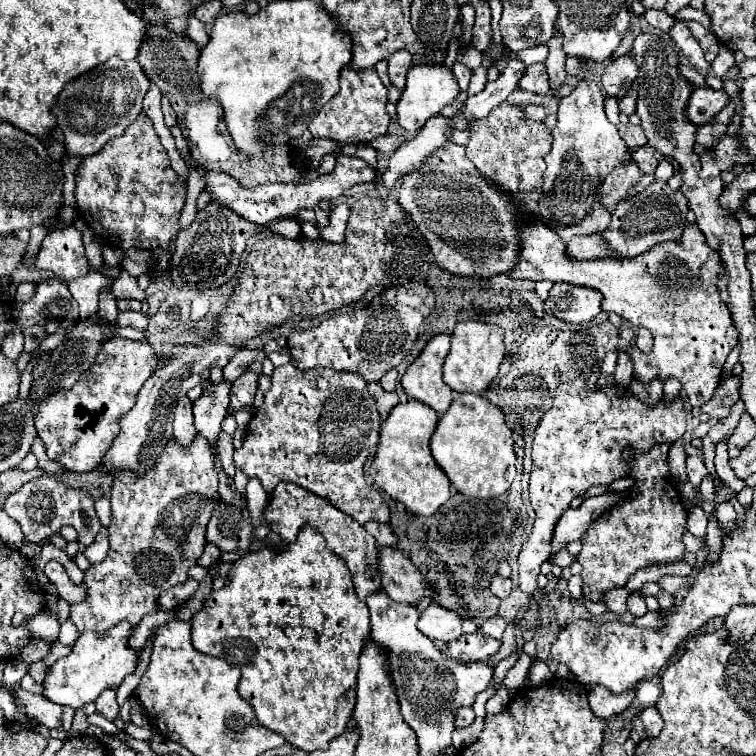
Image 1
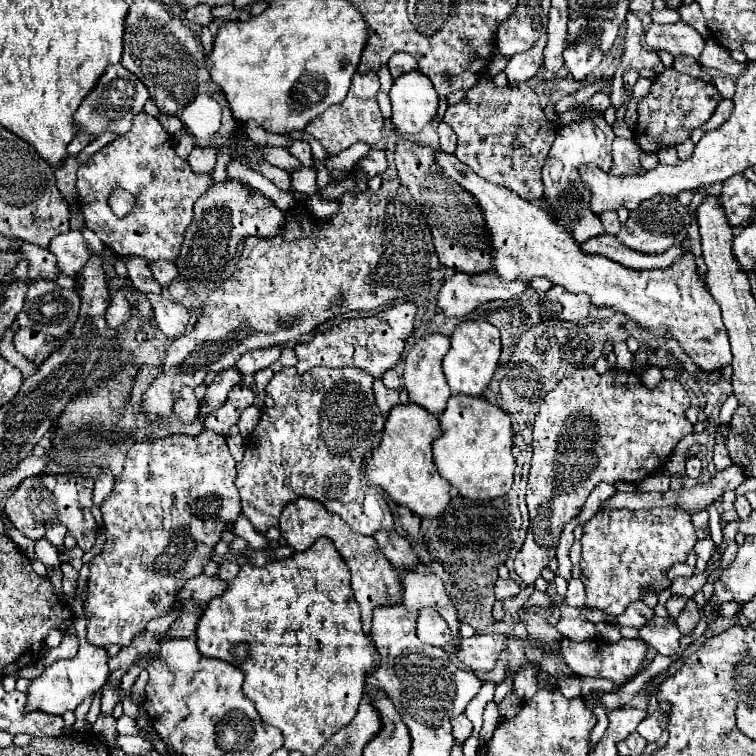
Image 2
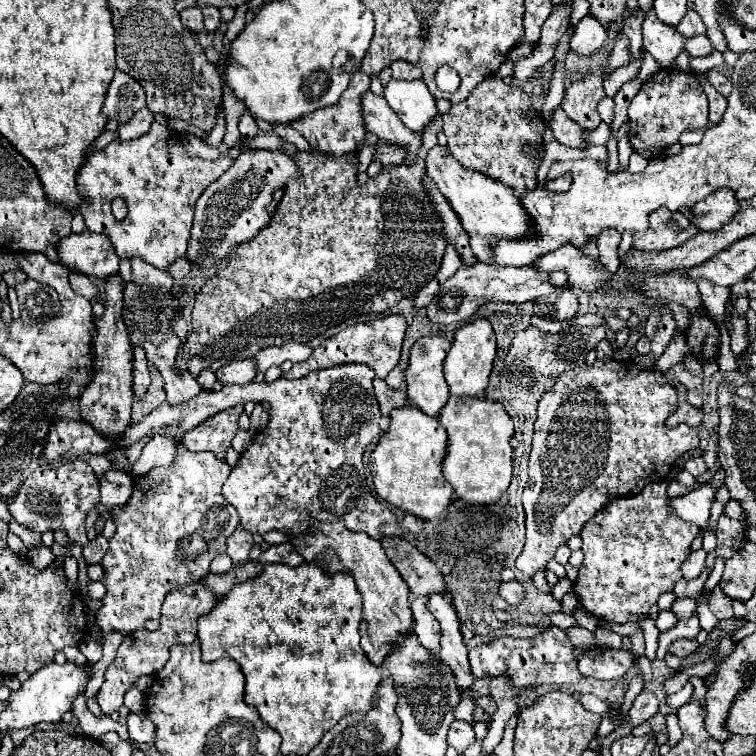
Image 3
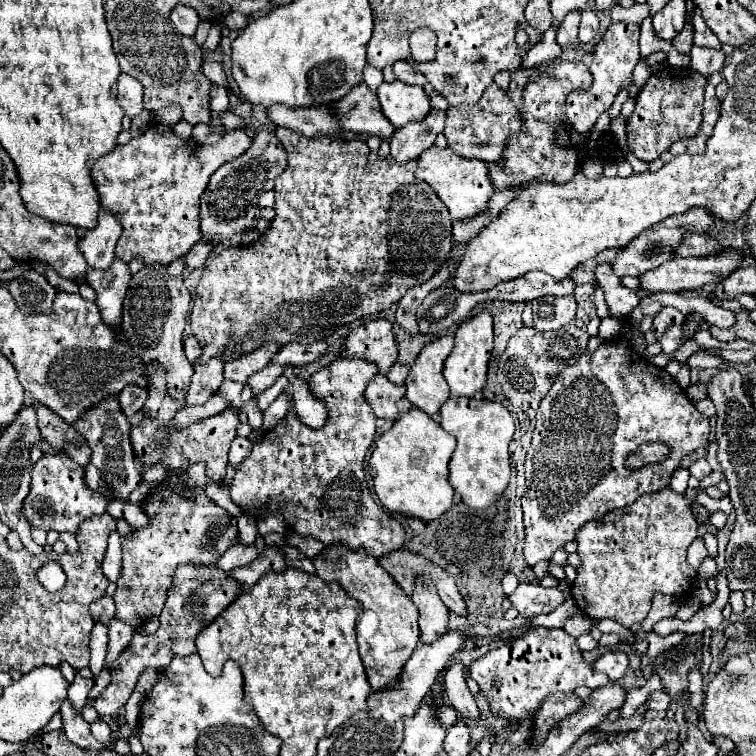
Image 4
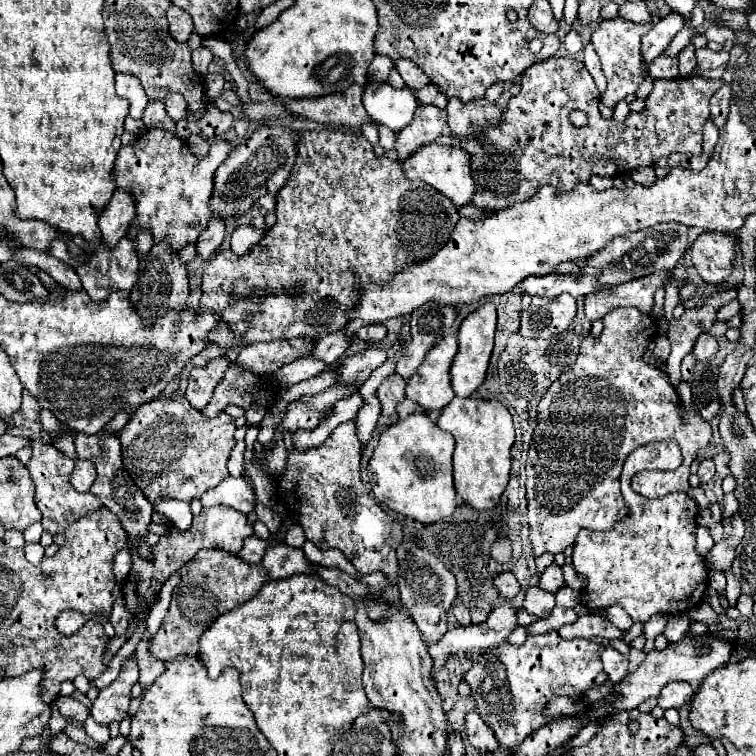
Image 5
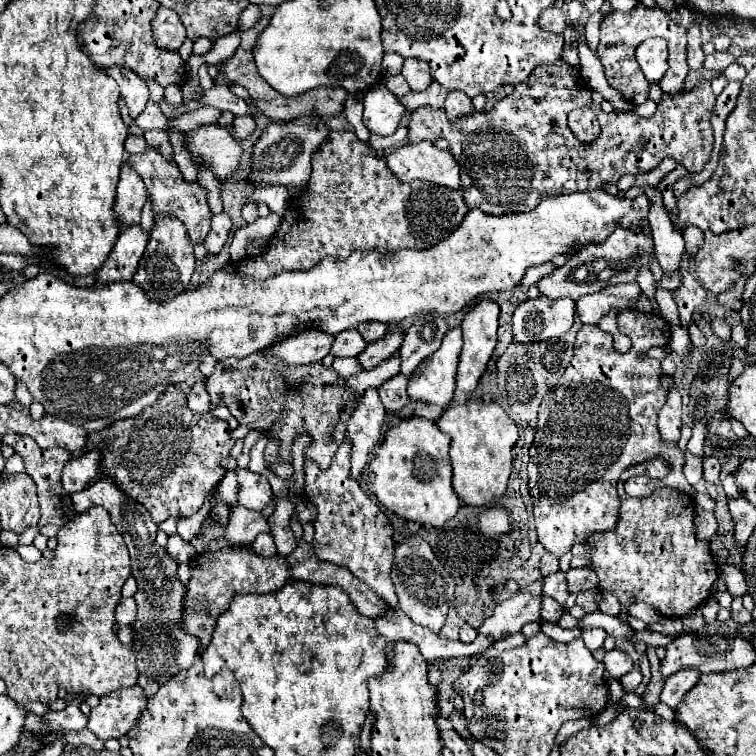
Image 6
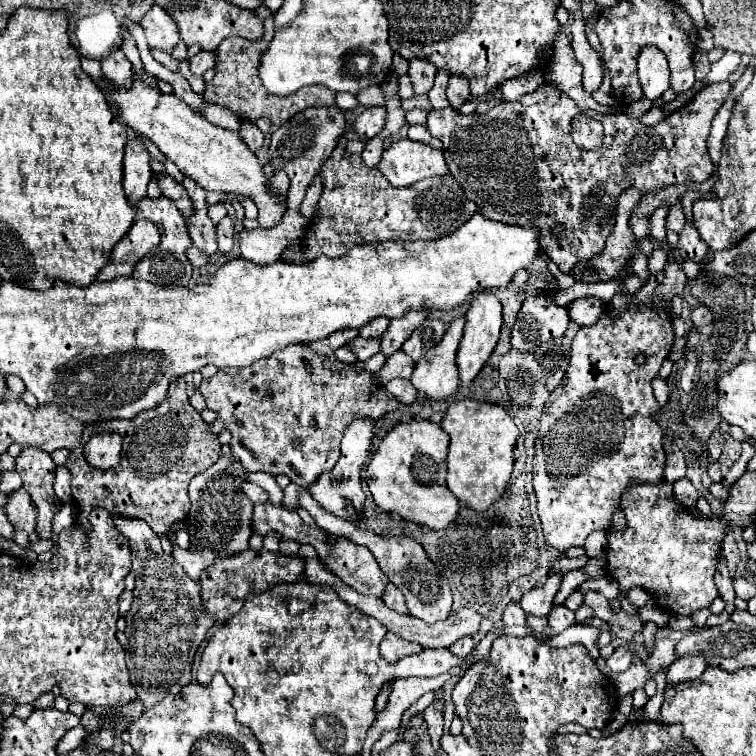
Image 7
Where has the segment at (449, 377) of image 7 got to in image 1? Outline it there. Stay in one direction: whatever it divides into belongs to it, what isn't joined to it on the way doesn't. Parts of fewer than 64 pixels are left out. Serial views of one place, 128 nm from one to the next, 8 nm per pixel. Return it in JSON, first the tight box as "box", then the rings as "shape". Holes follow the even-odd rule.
{"box":[402,334,452,414],"shape":[[[436,334],[422,348],[420,356],[408,366],[402,376],[404,392],[444,414],[452,402],[452,388],[442,380],[442,364],[450,352],[450,336]]]}

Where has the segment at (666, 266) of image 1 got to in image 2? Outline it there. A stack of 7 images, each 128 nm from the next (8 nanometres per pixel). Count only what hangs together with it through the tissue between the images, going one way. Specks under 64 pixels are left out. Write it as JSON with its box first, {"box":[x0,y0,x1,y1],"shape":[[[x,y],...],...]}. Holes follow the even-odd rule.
{"box":[436,150,732,372],"shape":[[[442,150],[436,152],[436,164],[446,176],[468,190],[484,216],[492,240],[492,262],[494,270],[504,280],[532,280],[544,276],[554,284],[564,286],[572,294],[588,294],[594,306],[612,306],[618,312],[628,314],[648,332],[664,336],[670,332],[694,364],[706,372],[720,370],[732,362],[730,344],[720,318],[720,306],[712,300],[710,292],[698,278],[694,256],[690,250],[664,270],[630,270],[604,256],[592,256],[580,252],[578,242],[570,236],[564,226],[550,220],[548,212],[540,206],[522,200],[516,192],[488,184],[472,172],[466,164],[460,164],[454,154]]]}

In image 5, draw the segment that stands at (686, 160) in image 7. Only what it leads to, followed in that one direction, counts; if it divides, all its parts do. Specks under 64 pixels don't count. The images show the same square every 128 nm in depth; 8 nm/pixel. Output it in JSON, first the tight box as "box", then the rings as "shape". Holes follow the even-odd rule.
{"box":[396,56,724,212],"shape":[[[552,56],[544,62],[536,62],[532,64],[532,68],[528,68],[528,72],[522,74],[520,94],[508,100],[500,124],[486,128],[480,140],[460,140],[464,152],[470,154],[472,176],[476,176],[476,192],[470,204],[480,210],[496,212],[532,198],[546,184],[558,190],[572,190],[576,184],[588,184],[592,176],[616,178],[640,166],[652,166],[660,156],[670,156],[674,152],[700,154],[702,128],[710,116],[708,102],[722,84],[724,80],[712,80],[702,76],[656,80],[654,90],[646,98],[646,108],[640,114],[630,114],[624,122],[616,122],[613,118],[602,118],[598,108],[600,93],[590,72],[580,60],[572,56]],[[418,106],[414,120],[398,134],[396,150],[400,158],[408,158],[420,146],[434,142],[438,136],[448,136],[446,112],[434,106]],[[572,110],[584,110],[588,114],[588,124],[584,128],[572,126],[572,122],[568,120],[568,114]]]}

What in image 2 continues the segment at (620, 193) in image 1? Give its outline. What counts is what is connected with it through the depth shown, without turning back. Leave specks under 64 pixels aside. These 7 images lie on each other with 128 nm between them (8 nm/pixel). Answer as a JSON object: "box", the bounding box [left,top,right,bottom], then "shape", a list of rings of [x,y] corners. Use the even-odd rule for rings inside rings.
{"box":[600,138,641,236],"shape":[[[616,138],[612,144],[614,164],[610,168],[612,176],[631,176],[639,171],[641,150],[636,140]],[[604,212],[604,214],[600,216],[600,220],[602,220],[602,224],[604,224],[604,232],[606,232],[606,234],[616,236],[616,234],[620,232],[620,220],[618,220],[618,214],[616,214],[616,212]]]}

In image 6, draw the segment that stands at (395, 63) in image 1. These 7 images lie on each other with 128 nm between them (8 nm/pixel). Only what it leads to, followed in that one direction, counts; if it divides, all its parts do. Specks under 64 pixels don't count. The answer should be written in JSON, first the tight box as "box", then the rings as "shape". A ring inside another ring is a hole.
{"box":[402,58,432,92],"shape":[[[406,58],[404,68],[402,68],[402,76],[410,84],[410,88],[416,92],[422,92],[432,84],[432,76],[428,72],[428,62],[424,62],[424,60]]]}

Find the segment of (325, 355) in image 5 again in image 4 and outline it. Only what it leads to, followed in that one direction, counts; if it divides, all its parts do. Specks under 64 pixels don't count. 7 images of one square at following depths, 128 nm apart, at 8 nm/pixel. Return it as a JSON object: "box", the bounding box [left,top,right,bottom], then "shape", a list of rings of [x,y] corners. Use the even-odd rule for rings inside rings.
{"box":[272,342,328,366],"shape":[[[314,342],[314,344],[286,344],[272,362],[276,364],[292,364],[292,366],[306,366],[310,362],[316,362],[328,352],[326,342]]]}

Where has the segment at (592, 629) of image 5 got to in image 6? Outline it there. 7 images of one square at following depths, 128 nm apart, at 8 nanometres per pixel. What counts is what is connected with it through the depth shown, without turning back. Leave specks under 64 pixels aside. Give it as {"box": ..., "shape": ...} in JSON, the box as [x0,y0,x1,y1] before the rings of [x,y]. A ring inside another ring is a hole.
{"box":[540,620,672,648],"shape":[[[544,620],[540,622],[540,630],[542,630],[548,638],[552,638],[552,640],[556,640],[556,642],[570,642],[570,640],[574,640],[574,638],[578,638],[578,636],[582,634],[580,628],[572,628],[572,630],[562,630],[560,626],[552,628],[552,624],[546,624]],[[644,630],[644,632],[636,632],[630,642],[636,644],[636,642],[640,642],[640,640],[644,640],[648,646],[654,646],[654,648],[656,648],[656,646],[668,646],[670,640],[672,640],[672,636],[664,636],[664,634],[656,634],[656,632]]]}

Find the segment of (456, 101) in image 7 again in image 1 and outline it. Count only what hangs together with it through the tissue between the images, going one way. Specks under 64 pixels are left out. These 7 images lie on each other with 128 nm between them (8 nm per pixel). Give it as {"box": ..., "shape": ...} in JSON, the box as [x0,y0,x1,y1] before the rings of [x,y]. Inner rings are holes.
{"box":[466,104,552,202],"shape":[[[500,104],[484,120],[472,120],[468,124],[470,140],[466,144],[466,156],[482,176],[502,184],[518,200],[538,202],[542,196],[542,174],[544,174],[544,156],[552,146],[552,132],[544,122],[536,122],[524,116],[520,106]]]}

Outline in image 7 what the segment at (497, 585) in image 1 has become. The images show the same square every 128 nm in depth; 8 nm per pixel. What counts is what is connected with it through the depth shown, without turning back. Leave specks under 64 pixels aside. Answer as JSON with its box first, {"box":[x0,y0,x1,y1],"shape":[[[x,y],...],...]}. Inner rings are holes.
{"box":[548,606,576,634],"shape":[[[554,606],[552,612],[548,614],[548,626],[560,634],[564,628],[572,626],[576,620],[574,620],[574,612],[570,612],[566,606]]]}

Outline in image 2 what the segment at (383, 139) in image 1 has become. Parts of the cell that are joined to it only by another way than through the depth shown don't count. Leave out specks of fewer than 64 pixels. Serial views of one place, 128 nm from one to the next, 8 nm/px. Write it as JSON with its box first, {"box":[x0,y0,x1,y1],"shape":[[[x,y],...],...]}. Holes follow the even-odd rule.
{"box":[288,142,370,198],"shape":[[[358,142],[358,144],[354,144],[352,148],[346,148],[344,152],[340,152],[336,158],[328,158],[328,160],[326,160],[326,166],[328,166],[330,174],[340,180],[342,176],[352,174],[354,166],[358,164],[358,160],[368,156],[368,150],[370,150],[368,144]],[[300,166],[298,170],[288,172],[290,174],[290,192],[306,194],[308,198],[314,196],[314,184],[316,184],[316,170]]]}

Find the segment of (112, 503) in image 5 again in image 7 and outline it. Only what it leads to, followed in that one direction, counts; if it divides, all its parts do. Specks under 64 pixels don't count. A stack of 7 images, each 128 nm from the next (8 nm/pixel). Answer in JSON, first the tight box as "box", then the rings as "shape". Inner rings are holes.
{"box":[114,516,216,712],"shape":[[[114,516],[114,524],[128,538],[132,550],[132,568],[136,570],[134,602],[124,616],[128,638],[124,650],[130,680],[146,712],[164,696],[178,694],[184,684],[192,682],[192,660],[216,618],[204,612],[200,584],[194,582],[182,570],[182,566],[162,550],[160,536],[152,532],[144,520]]]}

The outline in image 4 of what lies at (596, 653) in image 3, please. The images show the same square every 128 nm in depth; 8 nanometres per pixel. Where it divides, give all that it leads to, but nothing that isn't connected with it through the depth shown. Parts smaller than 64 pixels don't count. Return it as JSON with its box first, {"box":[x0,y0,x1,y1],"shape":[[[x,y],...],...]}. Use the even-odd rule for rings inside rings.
{"box":[594,650,628,682],"shape":[[[614,650],[614,652],[606,652],[602,654],[596,662],[594,662],[594,668],[598,672],[604,672],[612,682],[620,680],[628,668],[628,656],[620,650]]]}

